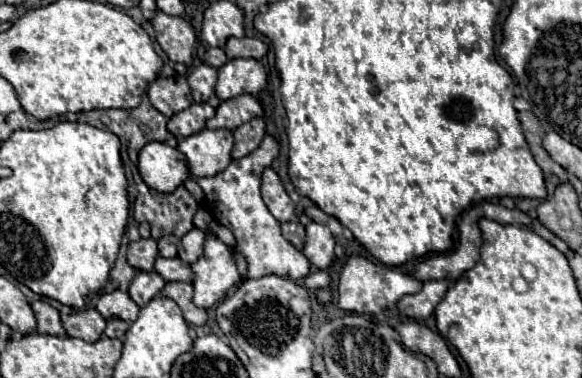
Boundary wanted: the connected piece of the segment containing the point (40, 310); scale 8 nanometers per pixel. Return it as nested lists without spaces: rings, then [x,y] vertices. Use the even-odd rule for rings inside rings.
[[[38,300],[38,302],[32,302],[32,310],[36,314],[36,320],[38,320],[38,332],[40,334],[54,334],[54,336],[66,336],[66,330],[60,322],[60,314],[54,306],[50,306],[48,302],[44,300]]]

